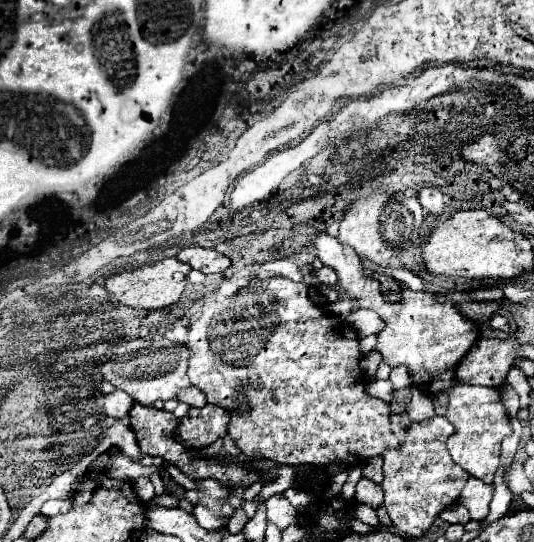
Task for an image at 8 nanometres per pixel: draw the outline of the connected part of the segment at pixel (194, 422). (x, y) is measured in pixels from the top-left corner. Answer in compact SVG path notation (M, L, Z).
M207 404L203 408L191 408L187 416L179 420L179 426L175 428L175 438L187 446L203 448L227 436L227 422L229 414L213 404Z

